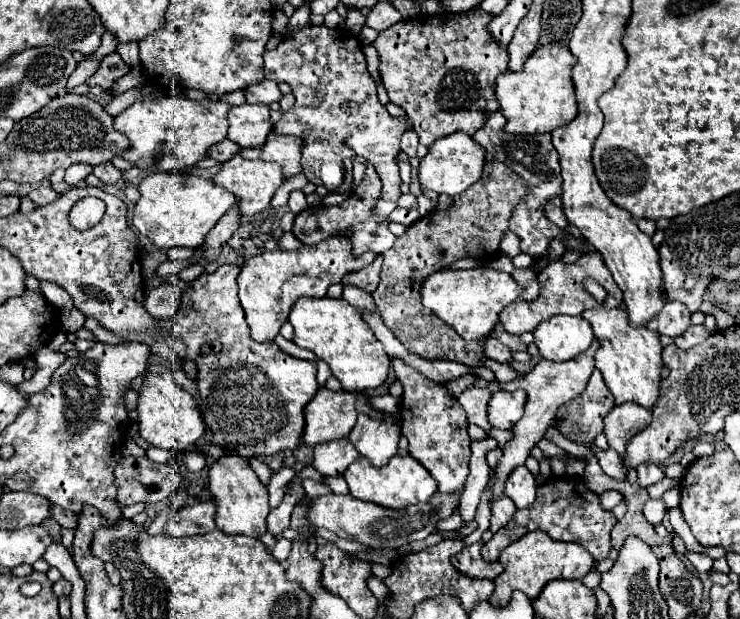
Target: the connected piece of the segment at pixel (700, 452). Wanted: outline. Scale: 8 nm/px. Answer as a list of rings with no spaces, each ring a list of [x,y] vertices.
[[[703,439],[703,441],[693,441],[691,453],[693,453],[695,457],[703,457],[703,455],[711,455],[711,453],[713,453],[713,445],[711,445],[711,443],[707,441],[707,439]]]

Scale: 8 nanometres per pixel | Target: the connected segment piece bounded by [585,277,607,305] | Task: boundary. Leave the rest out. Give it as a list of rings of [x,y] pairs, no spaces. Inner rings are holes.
[[[585,279],[585,289],[595,297],[595,301],[599,303],[599,305],[603,305],[605,303],[605,297],[607,297],[607,291],[595,281],[595,279]]]

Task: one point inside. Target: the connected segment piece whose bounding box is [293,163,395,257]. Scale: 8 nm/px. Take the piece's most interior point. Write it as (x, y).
(352, 218)

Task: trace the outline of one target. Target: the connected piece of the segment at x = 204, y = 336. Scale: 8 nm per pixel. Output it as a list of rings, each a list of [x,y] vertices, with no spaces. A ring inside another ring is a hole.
[[[221,265],[215,273],[203,273],[195,281],[191,281],[191,289],[183,293],[181,307],[177,311],[177,323],[173,327],[175,353],[181,361],[193,361],[199,371],[197,387],[201,393],[201,413],[205,423],[213,431],[213,443],[233,449],[243,457],[259,457],[259,455],[275,455],[285,449],[297,451],[303,445],[303,429],[305,429],[305,405],[319,391],[319,383],[315,379],[317,367],[313,361],[301,361],[285,355],[273,341],[257,343],[249,335],[249,327],[243,317],[243,309],[237,297],[237,275],[239,267]],[[209,341],[221,343],[221,351],[203,355],[201,347]]]

